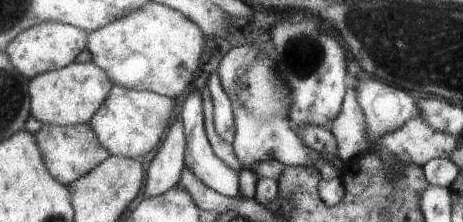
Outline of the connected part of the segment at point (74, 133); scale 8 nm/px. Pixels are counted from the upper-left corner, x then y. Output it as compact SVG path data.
M88 123L77 125L43 125L35 133L35 140L39 144L39 152L43 152L43 160L46 161L47 170L51 172L55 180L63 185L68 185L86 175L93 168L98 167L103 160L107 160L111 154L103 144L99 144L99 138L91 130Z

